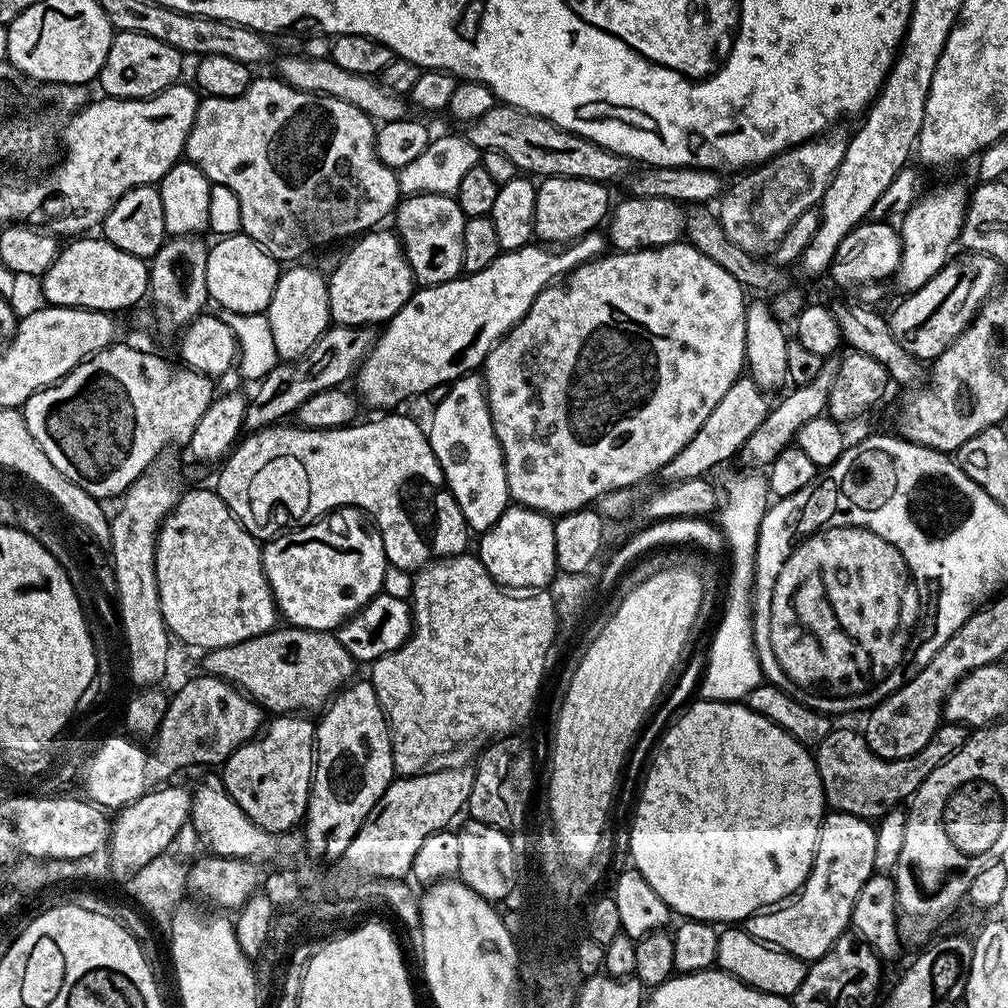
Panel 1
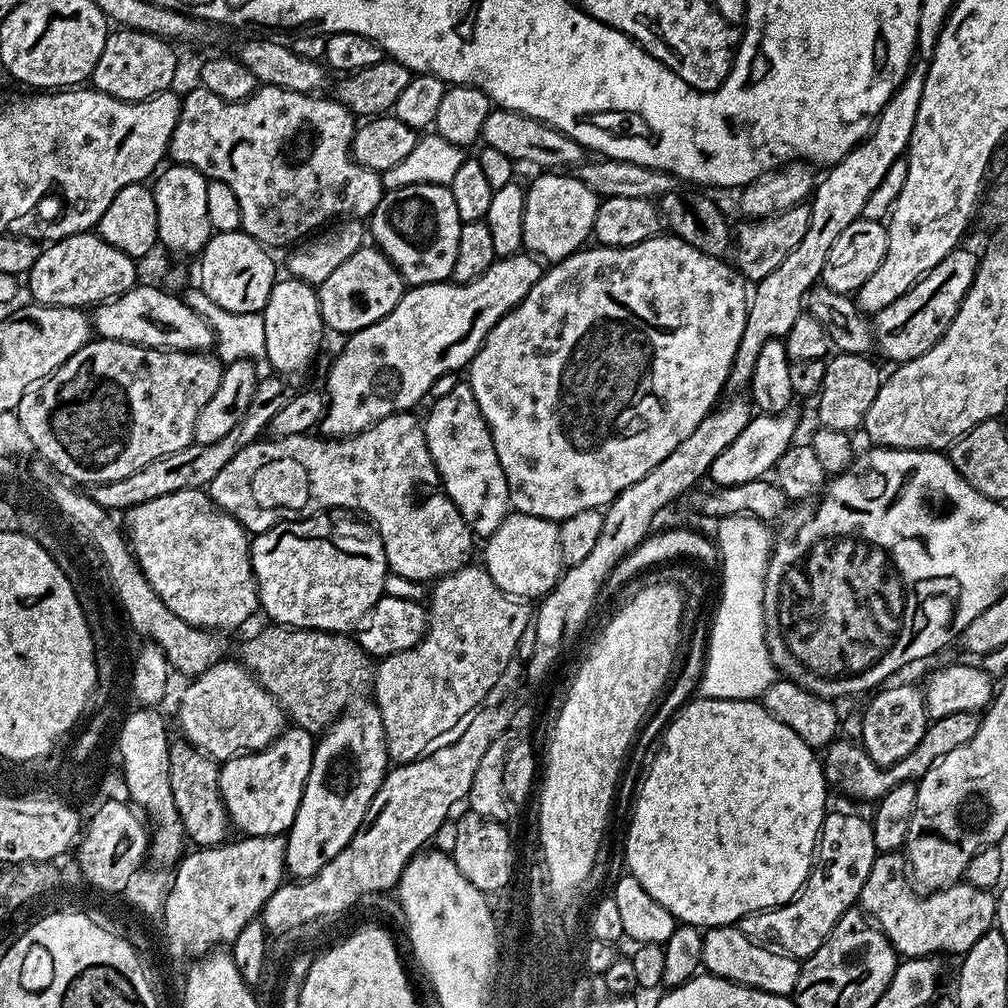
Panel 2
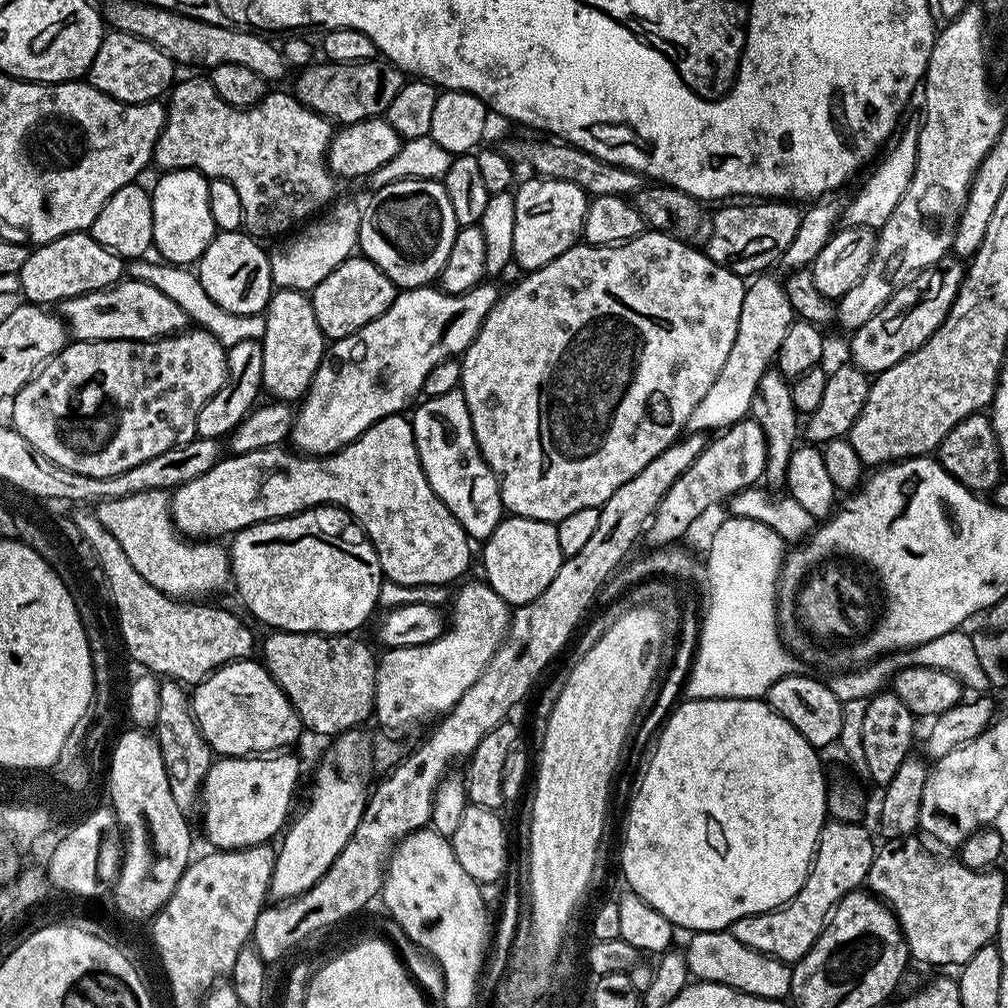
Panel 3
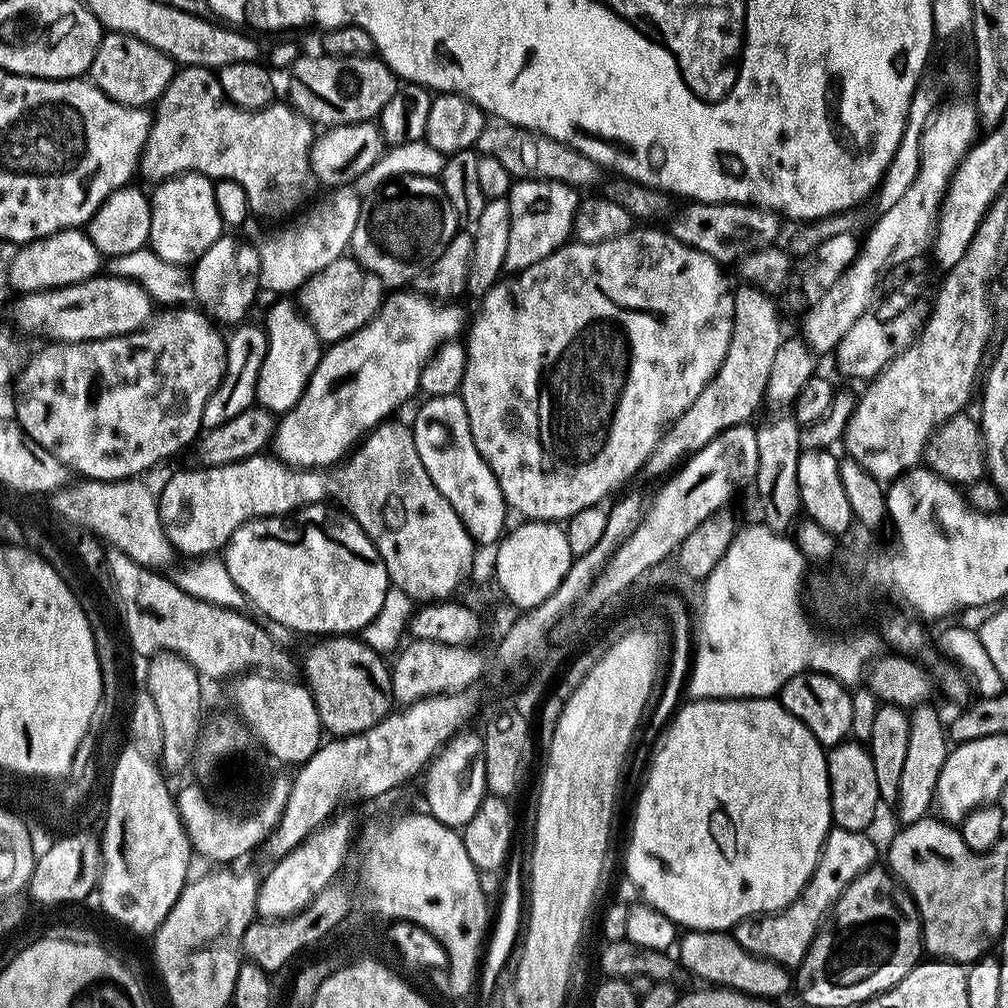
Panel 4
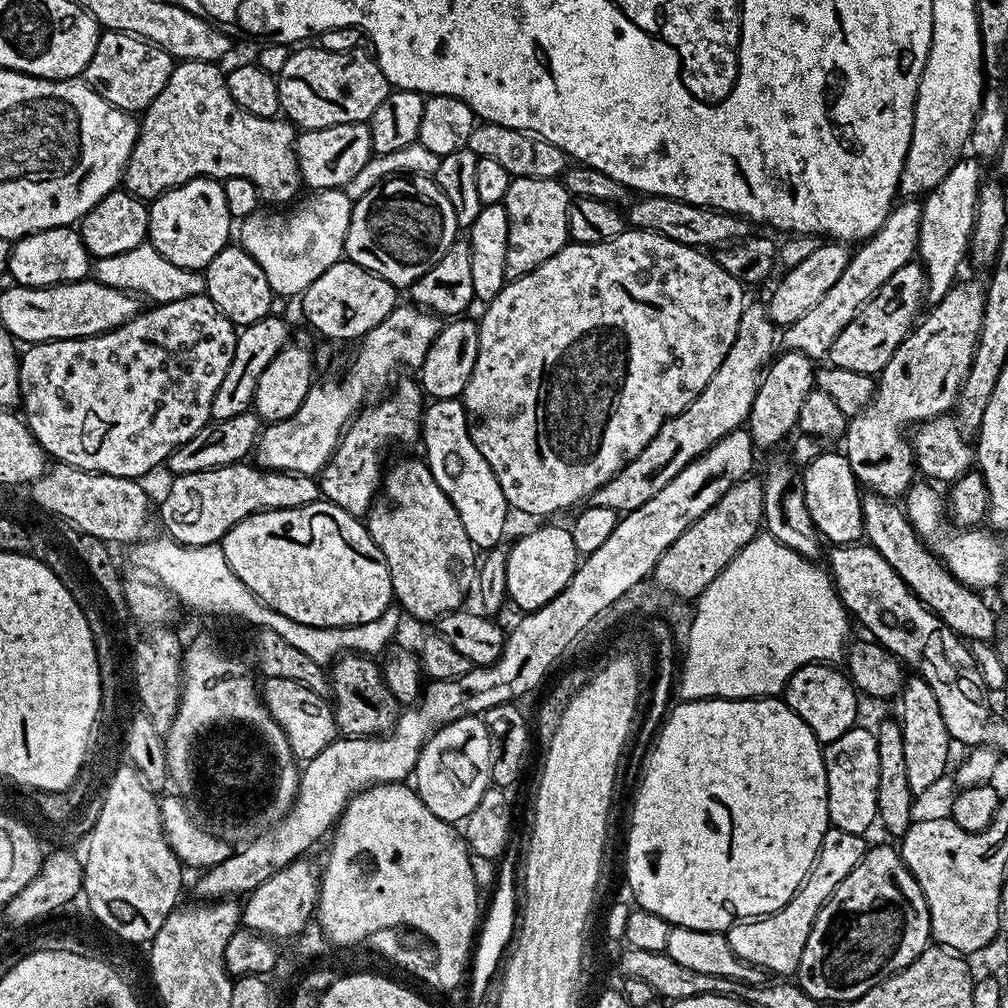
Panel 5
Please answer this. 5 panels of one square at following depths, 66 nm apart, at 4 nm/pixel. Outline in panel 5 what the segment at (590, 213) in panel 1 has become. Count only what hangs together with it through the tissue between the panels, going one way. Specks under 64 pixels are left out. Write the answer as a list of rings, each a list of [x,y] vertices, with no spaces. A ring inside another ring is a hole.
[[[513,178],[502,201],[508,219],[506,281],[516,280],[534,270],[569,243],[569,199],[568,191],[559,179]]]

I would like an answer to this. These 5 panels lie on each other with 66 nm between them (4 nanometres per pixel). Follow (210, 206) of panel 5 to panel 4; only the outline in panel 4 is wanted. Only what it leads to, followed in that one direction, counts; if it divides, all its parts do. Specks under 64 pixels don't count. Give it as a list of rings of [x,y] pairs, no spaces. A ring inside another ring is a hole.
[[[185,174],[159,185],[160,196],[152,196],[152,222],[150,224],[150,247],[166,262],[181,266],[199,260],[214,242],[220,239],[226,225],[218,214],[216,190],[209,177]]]

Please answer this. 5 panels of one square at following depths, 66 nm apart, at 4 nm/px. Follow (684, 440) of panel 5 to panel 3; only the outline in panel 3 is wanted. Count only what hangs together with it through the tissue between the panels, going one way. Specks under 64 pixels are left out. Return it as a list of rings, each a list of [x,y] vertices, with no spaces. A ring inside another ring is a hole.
[[[760,276],[753,284],[749,283],[745,287],[734,346],[726,358],[726,366],[722,366],[722,374],[718,374],[714,386],[706,390],[706,398],[702,398],[698,406],[694,406],[694,414],[690,414],[686,425],[689,433],[708,432],[711,428],[727,430],[751,413],[757,384],[762,374],[769,369],[793,319],[788,293],[779,279],[776,281],[772,276]]]

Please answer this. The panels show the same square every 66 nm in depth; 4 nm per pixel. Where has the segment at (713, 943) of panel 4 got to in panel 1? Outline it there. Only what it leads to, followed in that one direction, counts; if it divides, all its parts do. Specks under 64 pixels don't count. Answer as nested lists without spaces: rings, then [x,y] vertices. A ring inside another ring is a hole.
[[[728,926],[723,929],[718,938],[718,954],[715,967],[725,972],[727,976],[733,976],[735,980],[741,980],[746,986],[750,986],[759,992],[774,994],[785,998],[802,986],[802,978],[806,978],[808,964],[800,960],[794,954],[783,952],[780,948],[774,948],[771,944],[764,944],[761,940],[755,940],[743,927]]]

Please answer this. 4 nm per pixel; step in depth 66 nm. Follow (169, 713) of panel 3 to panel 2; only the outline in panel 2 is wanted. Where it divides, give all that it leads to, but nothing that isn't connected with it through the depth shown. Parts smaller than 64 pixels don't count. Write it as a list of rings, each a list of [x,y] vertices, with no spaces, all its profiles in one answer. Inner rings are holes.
[[[185,740],[173,741],[168,747],[171,793],[185,837],[197,847],[212,847],[227,839],[230,821],[220,792],[219,763]]]

